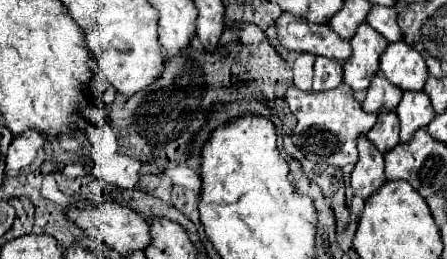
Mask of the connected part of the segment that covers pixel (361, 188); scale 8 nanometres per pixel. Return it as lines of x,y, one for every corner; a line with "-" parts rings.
366,135
358,137
358,153
360,153
360,159
352,171
350,185
358,197
366,199
374,191
378,191
378,187
384,185
386,181
386,175
382,169
384,159
382,159
382,153
378,153
374,145
370,145

